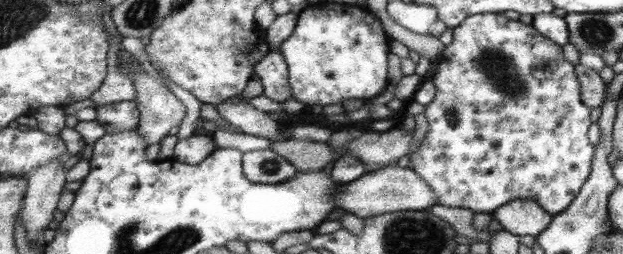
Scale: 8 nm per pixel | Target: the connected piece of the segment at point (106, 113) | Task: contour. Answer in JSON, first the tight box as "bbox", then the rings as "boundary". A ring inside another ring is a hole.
{"bbox":[96,101,140,134],"boundary":[[[135,101],[108,103],[97,107],[96,114],[106,134],[125,132],[137,128],[140,123],[140,110]]]}

